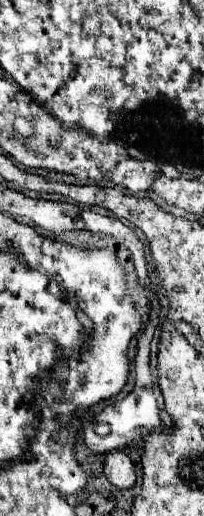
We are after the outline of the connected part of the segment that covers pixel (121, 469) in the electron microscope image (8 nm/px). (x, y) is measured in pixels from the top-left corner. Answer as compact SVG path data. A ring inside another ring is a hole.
M108 453L106 461L104 461L104 475L108 477L108 481L120 489L128 489L134 487L136 483L136 473L134 473L134 465L130 461L130 457L126 453Z

